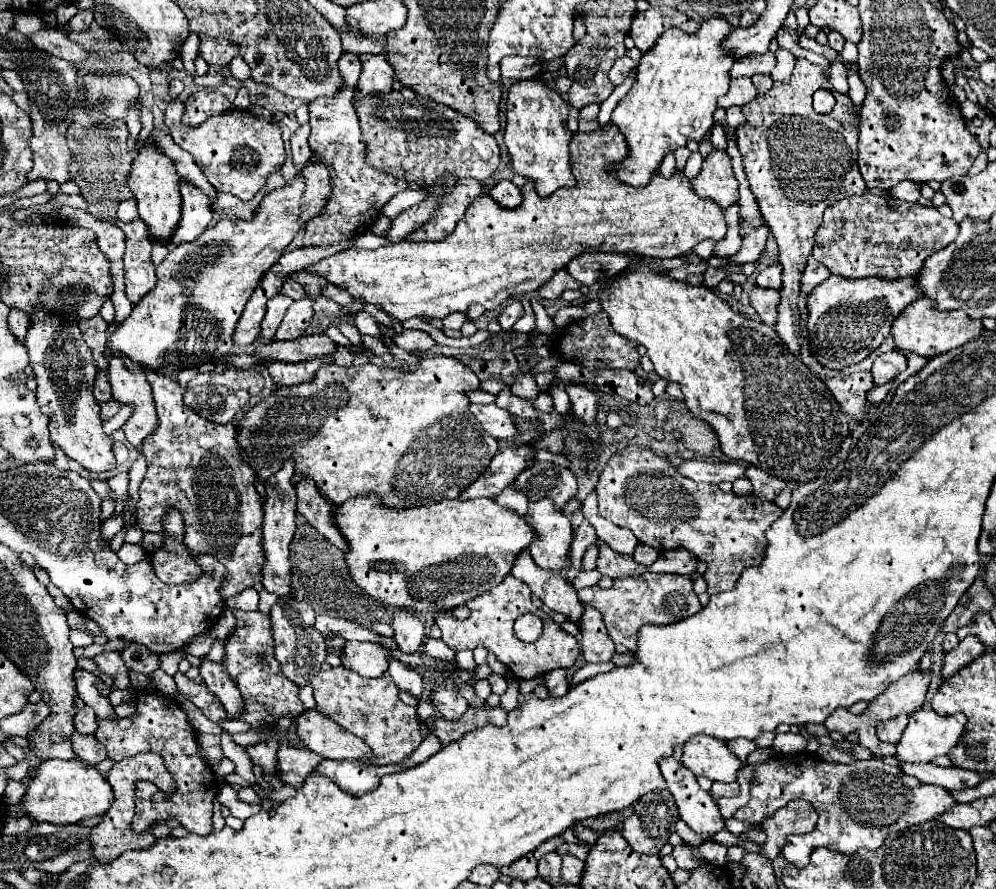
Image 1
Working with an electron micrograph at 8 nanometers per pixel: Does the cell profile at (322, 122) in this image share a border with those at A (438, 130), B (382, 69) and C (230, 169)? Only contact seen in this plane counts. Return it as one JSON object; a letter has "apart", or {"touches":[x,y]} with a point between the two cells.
{"A":{"touches":[366,147]},"B":{"touches":[360,71]},"C":"apart"}

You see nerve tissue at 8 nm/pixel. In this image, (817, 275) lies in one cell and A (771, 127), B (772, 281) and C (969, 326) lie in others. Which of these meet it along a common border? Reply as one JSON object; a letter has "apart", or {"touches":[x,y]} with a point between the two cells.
{"A":{"touches":[802,273]},"B":"apart","C":"apart"}

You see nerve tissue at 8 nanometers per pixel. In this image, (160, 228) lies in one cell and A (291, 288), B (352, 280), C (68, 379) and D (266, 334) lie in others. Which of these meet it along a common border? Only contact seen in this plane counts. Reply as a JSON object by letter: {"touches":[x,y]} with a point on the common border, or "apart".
{"A":"apart","B":"apart","C":"apart","D":"apart"}

